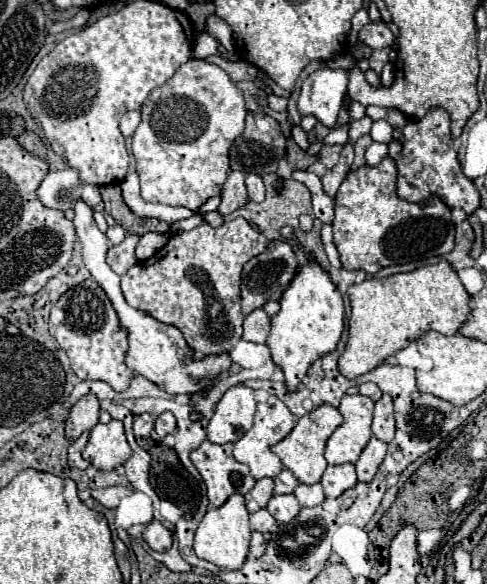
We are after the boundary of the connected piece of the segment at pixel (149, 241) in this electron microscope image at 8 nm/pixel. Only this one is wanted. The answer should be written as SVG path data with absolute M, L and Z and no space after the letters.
M151 231L151 233L141 235L139 245L137 245L137 259L139 259L139 261L149 259L149 257L155 255L167 241L169 241L169 235L167 235L165 231Z

